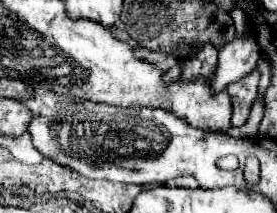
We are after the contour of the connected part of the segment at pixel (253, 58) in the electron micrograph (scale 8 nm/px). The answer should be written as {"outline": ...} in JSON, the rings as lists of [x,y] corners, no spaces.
{"outline":[[[233,39],[219,51],[219,61],[217,69],[213,73],[213,79],[209,81],[211,93],[221,93],[225,91],[231,83],[241,81],[247,77],[259,61],[259,47],[257,41],[251,39]]]}

